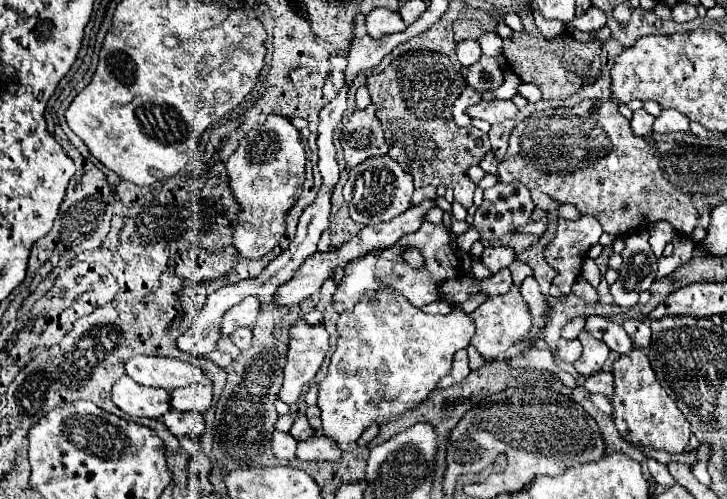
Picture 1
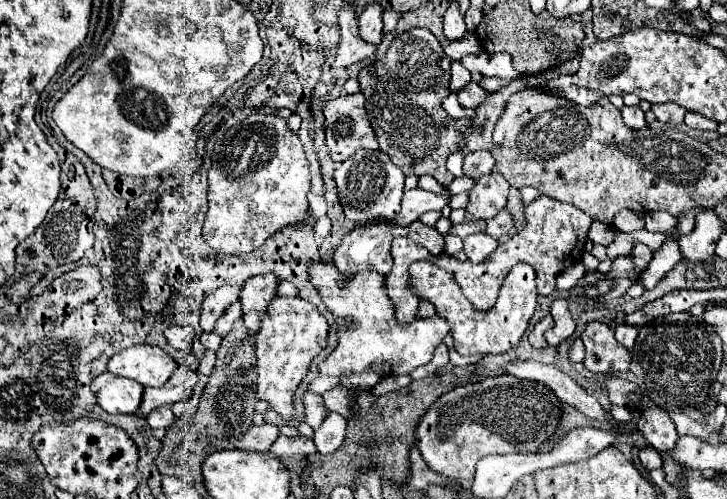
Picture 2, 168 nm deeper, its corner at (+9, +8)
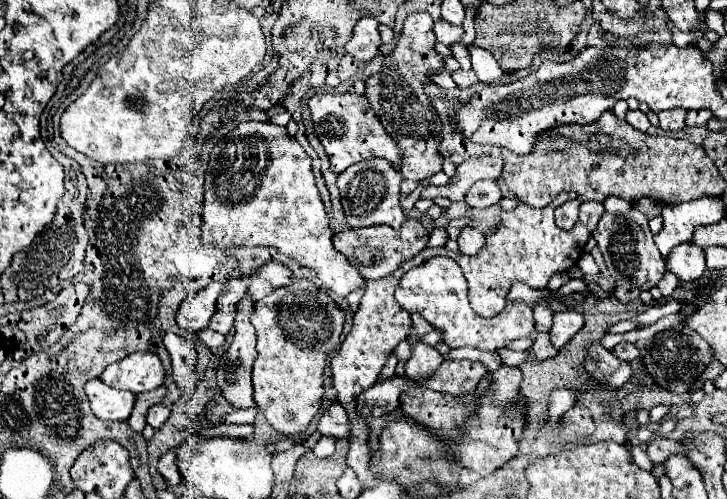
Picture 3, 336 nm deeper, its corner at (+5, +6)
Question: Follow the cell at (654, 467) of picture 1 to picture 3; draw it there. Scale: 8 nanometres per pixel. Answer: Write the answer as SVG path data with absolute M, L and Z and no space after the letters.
M657 436L651 440L651 444L647 446L647 454L653 462L665 462L667 456L671 454L687 454L683 450L683 444L679 444L673 438L665 438L665 436Z

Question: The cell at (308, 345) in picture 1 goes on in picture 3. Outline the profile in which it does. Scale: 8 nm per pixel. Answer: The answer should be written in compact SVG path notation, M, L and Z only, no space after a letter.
M293 280L255 302L251 324L257 330L257 358L253 362L255 404L267 422L283 436L305 432L325 394L323 370L339 350L345 312L311 280Z

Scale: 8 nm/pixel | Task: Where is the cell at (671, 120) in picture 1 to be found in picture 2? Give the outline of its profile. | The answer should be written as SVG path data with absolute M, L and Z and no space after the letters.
M663 102L663 104L653 104L651 112L655 114L655 118L659 122L667 122L667 124L681 124L683 116L687 114L687 110L675 102Z

